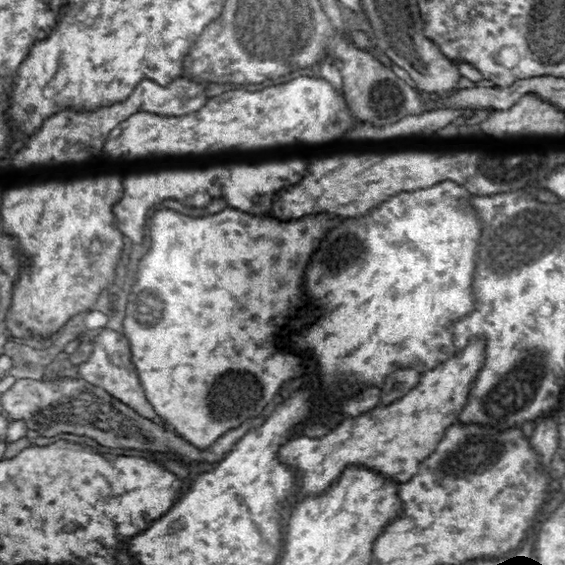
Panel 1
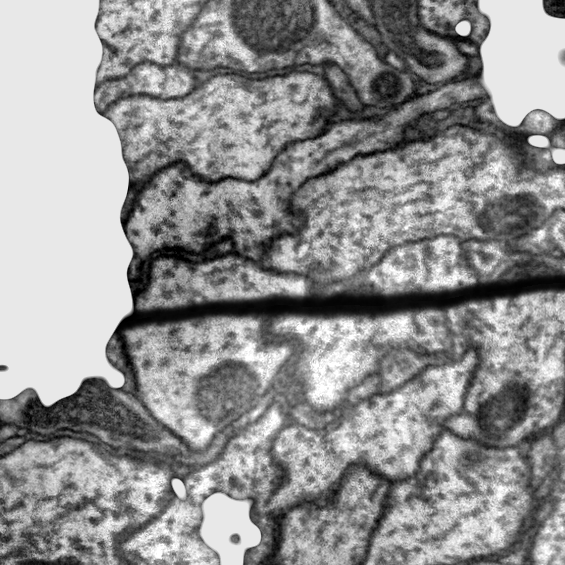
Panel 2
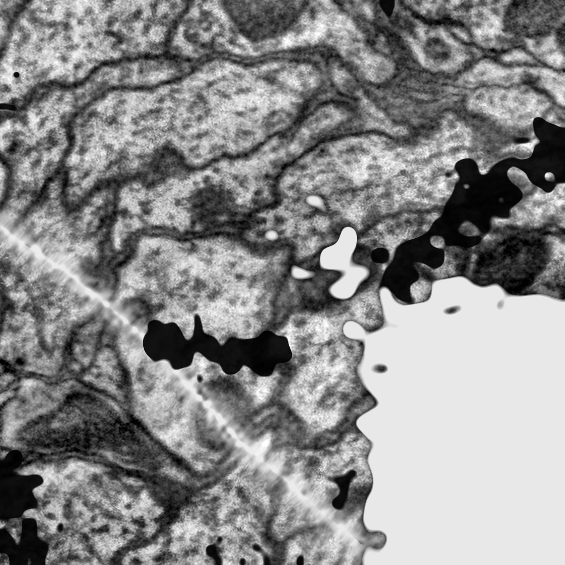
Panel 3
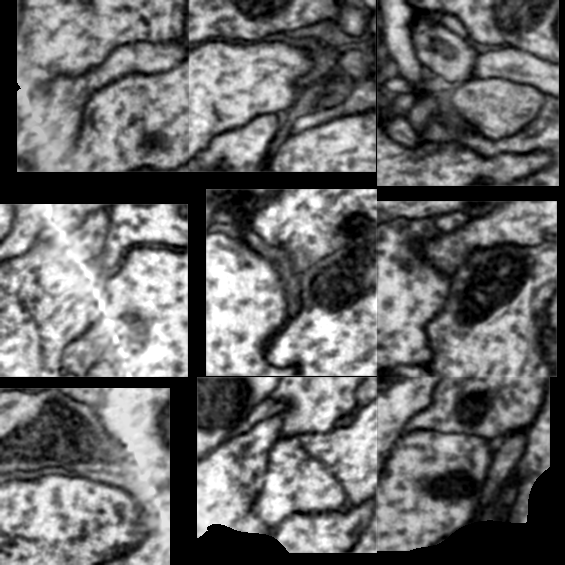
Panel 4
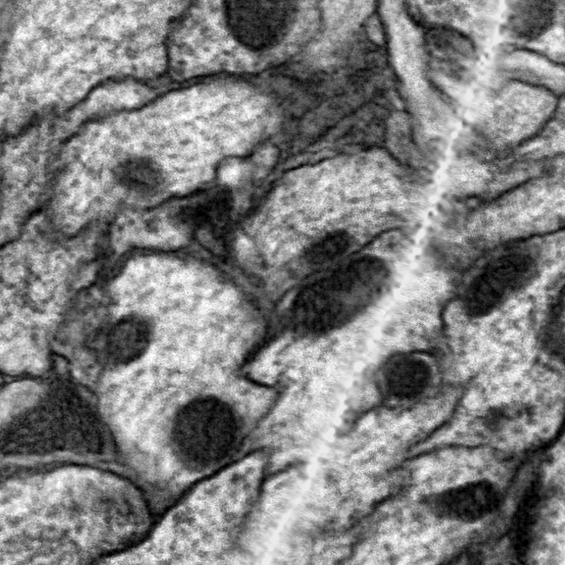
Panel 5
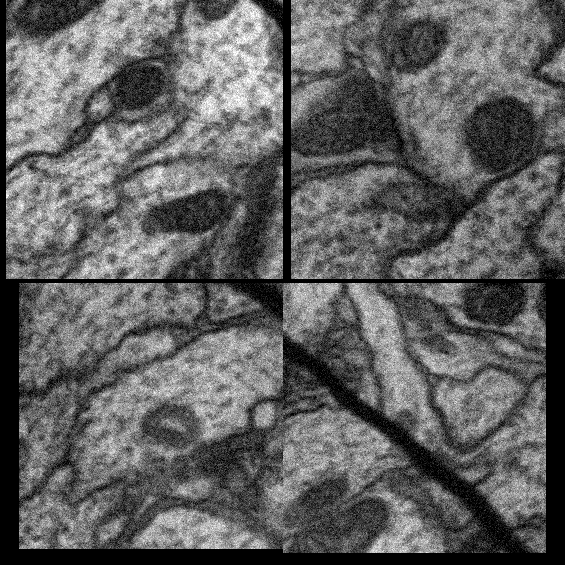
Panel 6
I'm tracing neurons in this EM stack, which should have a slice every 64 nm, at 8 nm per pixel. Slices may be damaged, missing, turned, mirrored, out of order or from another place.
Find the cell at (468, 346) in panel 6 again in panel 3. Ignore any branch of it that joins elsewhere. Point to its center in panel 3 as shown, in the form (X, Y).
(437, 51)

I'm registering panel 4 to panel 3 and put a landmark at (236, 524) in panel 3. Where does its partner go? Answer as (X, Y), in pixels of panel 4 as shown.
(234, 499)

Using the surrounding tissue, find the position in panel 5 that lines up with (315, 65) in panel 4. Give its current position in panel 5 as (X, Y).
(318, 98)

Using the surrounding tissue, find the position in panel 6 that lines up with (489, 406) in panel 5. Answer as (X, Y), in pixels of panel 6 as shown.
(224, 112)

